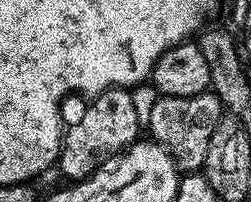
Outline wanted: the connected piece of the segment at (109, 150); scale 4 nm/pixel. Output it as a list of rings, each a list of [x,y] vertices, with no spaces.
[[[107,88],[101,94],[96,95],[92,99],[93,102],[81,115],[77,118],[77,123],[73,127],[64,131],[61,140],[61,156],[59,159],[59,167],[63,173],[69,177],[69,180],[80,180],[88,178],[94,170],[102,165],[101,158],[105,158],[108,154],[112,156],[120,155],[129,149],[134,142],[138,141],[140,130],[143,130],[143,118],[137,115],[137,102],[132,98],[130,91],[125,88]]]

